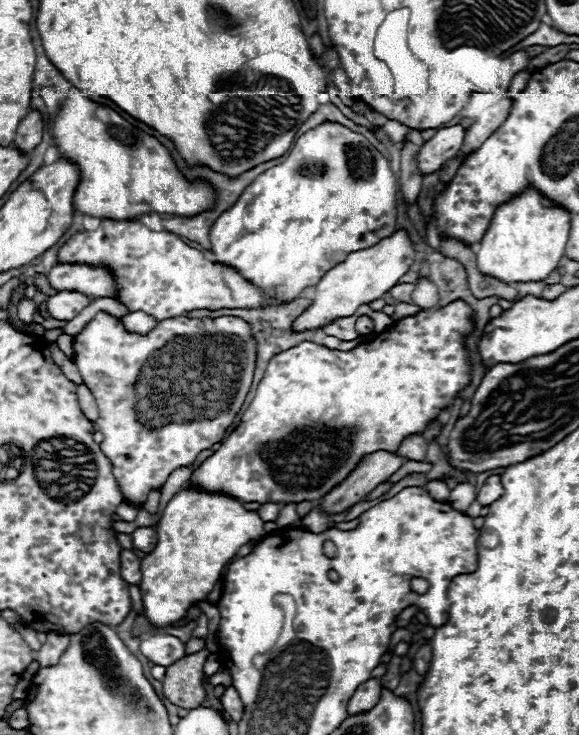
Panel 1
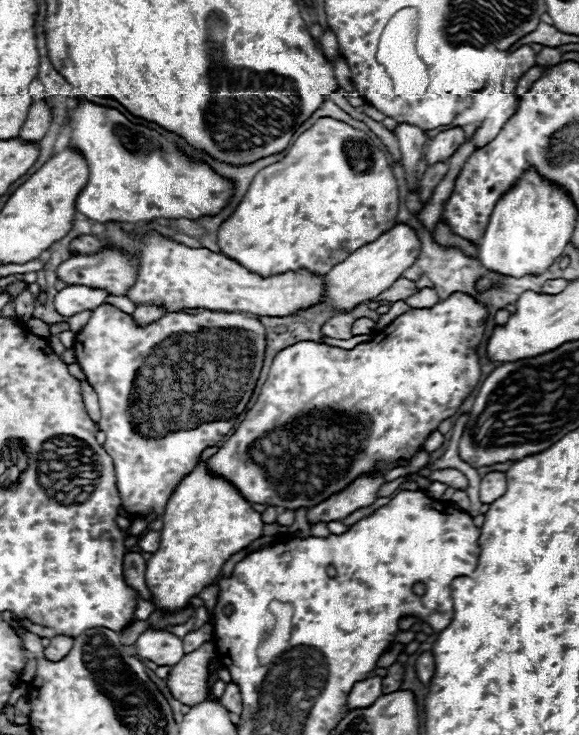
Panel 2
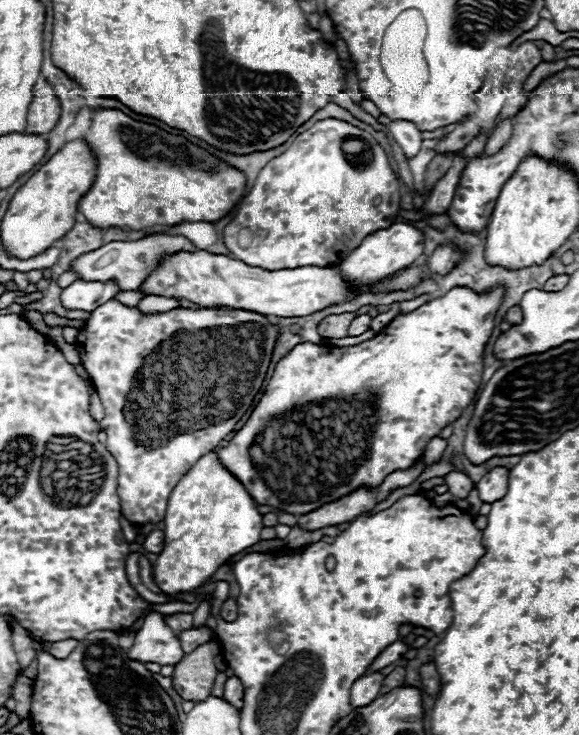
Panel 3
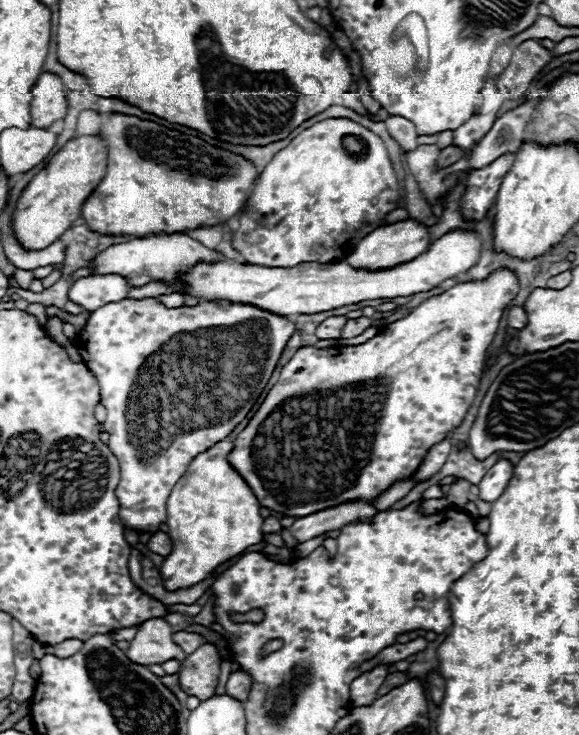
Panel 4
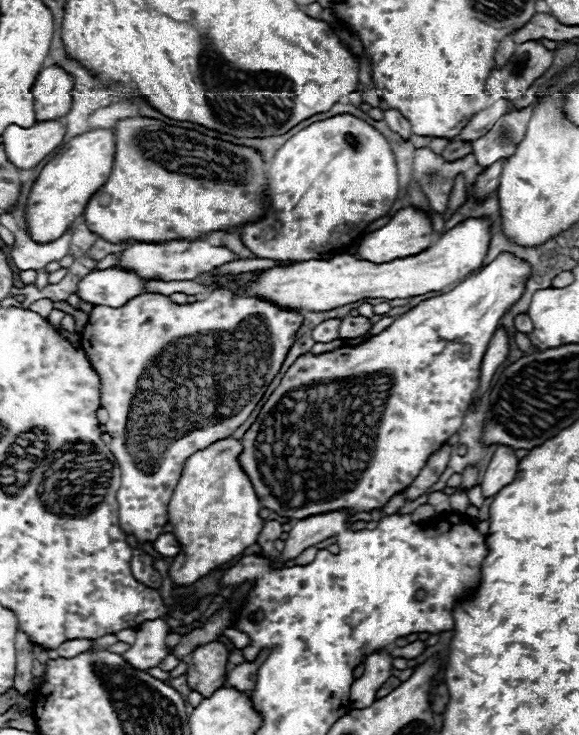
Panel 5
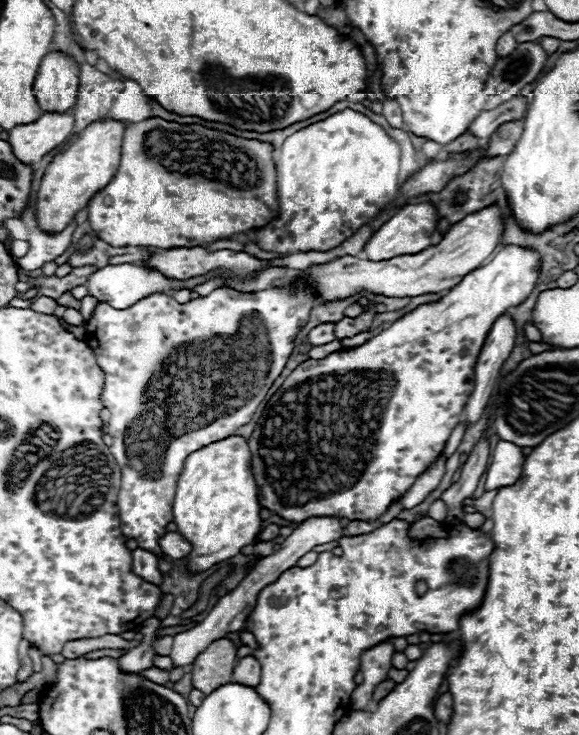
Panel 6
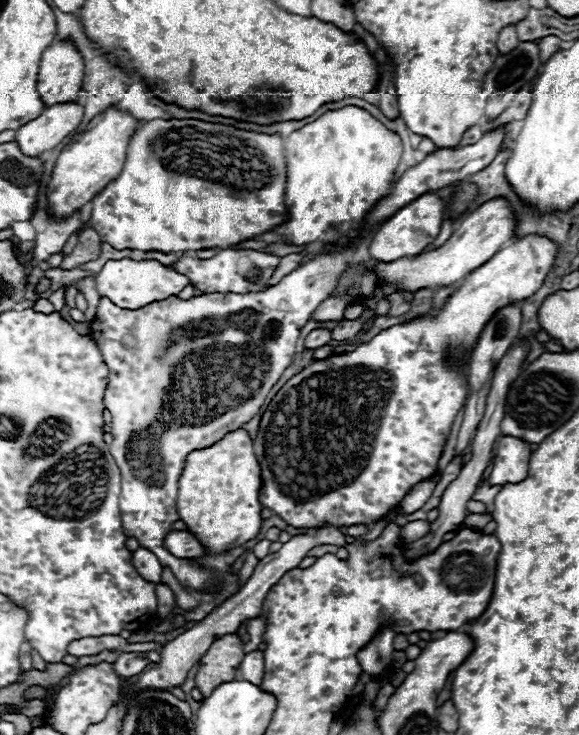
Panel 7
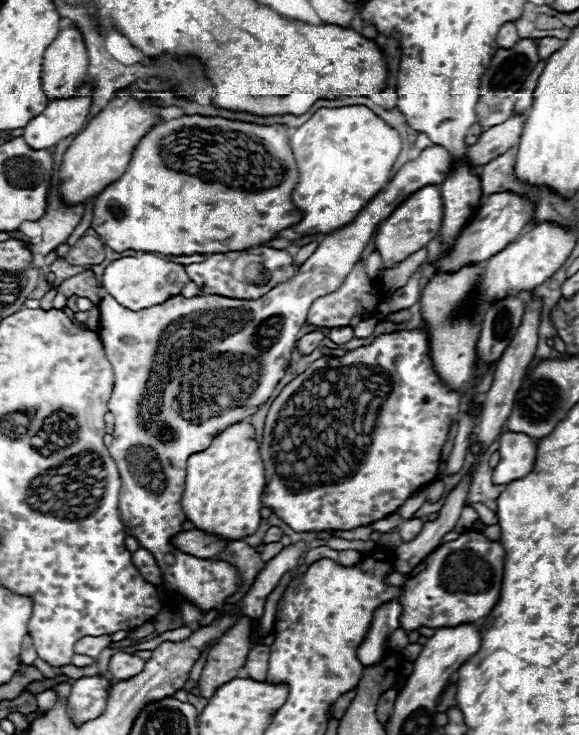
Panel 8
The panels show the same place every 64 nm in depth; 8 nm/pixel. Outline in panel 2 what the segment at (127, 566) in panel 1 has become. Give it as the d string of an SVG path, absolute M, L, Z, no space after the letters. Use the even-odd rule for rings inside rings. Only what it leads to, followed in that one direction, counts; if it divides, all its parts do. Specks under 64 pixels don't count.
M126 552L124 554L124 564L122 564L122 570L124 570L124 580L142 594L142 598L150 598L150 592L146 588L146 580L144 580L144 572L146 572L146 560L136 554L136 552Z

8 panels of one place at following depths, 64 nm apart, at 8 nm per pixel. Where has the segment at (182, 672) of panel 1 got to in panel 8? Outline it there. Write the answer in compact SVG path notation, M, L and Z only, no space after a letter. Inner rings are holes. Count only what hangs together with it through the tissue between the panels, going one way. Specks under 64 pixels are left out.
M240 618L240 622L208 650L206 664L198 680L200 694L204 698L210 698L218 686L236 678L246 662L250 648L252 648L252 622L250 618Z

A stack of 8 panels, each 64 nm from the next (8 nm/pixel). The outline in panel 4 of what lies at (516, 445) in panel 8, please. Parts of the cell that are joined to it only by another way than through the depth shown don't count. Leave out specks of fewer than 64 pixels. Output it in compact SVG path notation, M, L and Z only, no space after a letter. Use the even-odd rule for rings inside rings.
M508 460L496 462L486 472L486 476L482 478L482 482L478 484L478 488L480 488L480 500L484 500L484 502L498 500L504 494L506 486L508 486L508 482L512 478L512 472L514 472L514 466Z

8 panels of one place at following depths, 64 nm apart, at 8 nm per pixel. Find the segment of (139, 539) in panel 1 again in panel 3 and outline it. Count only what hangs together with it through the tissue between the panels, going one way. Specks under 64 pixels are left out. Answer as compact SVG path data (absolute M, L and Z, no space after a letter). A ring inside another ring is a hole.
M152 530L144 540L144 548L148 552L154 552L154 554L158 554L162 550L162 544L164 544L164 532L162 530Z

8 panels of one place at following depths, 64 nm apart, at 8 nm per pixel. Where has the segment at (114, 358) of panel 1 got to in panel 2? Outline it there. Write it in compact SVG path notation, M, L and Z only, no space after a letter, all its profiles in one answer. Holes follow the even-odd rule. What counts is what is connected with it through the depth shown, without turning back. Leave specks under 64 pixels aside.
M108 304L92 312L88 324L76 334L74 352L88 384L98 394L102 410L98 428L106 434L102 446L114 460L124 510L138 516L150 510L164 512L174 486L194 468L200 452L220 442L244 412L262 370L264 350L264 326L240 312L170 312L146 328L134 326L130 314Z

